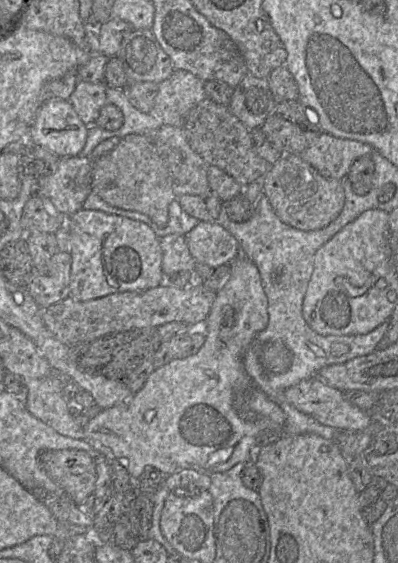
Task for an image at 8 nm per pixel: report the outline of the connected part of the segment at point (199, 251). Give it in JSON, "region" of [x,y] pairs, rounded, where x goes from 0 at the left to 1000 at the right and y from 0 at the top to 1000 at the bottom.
{"region":[[[503,393],[462,419],[495,467],[540,476],[575,469],[606,453],[590,421],[545,394]]]}

